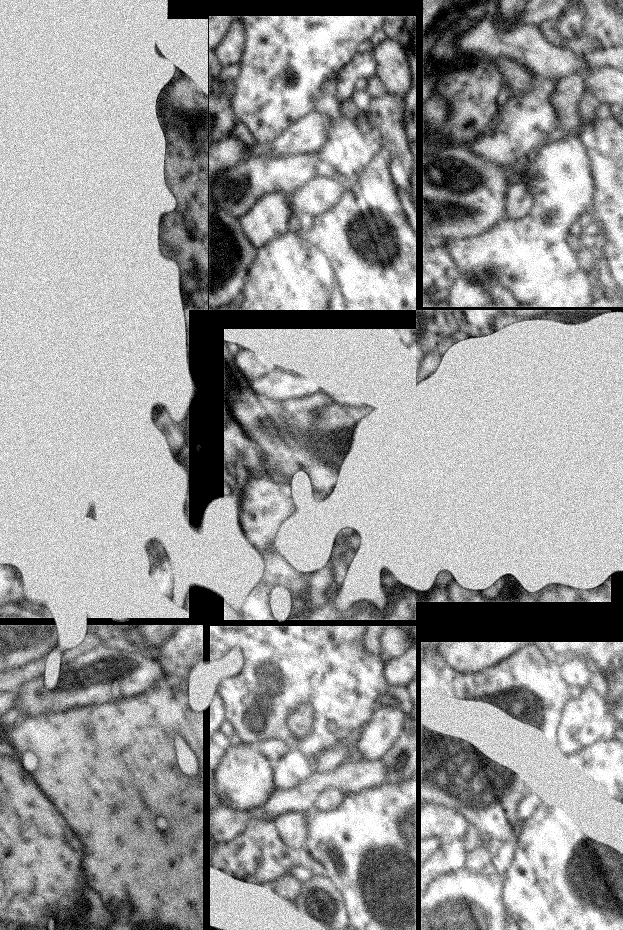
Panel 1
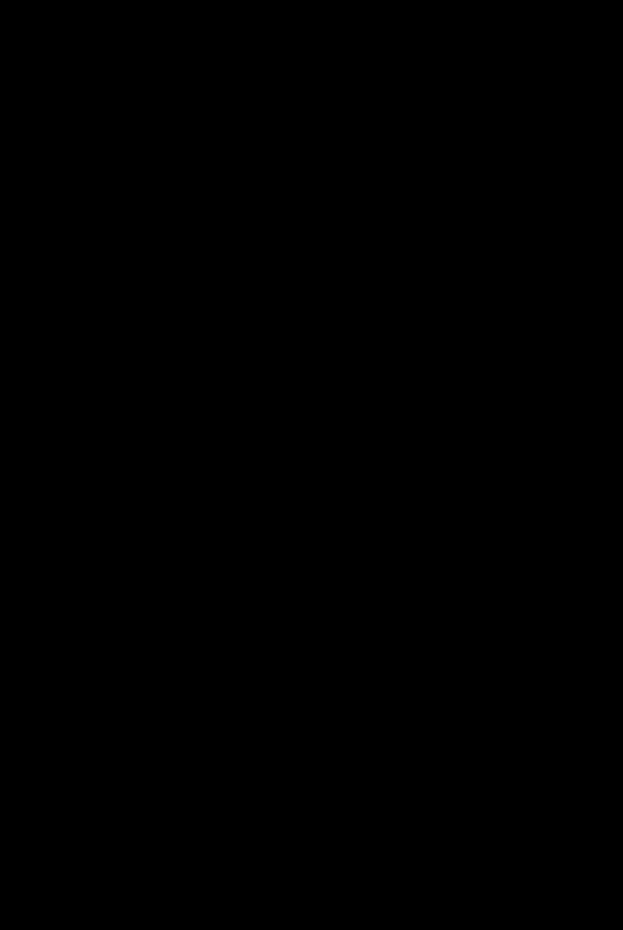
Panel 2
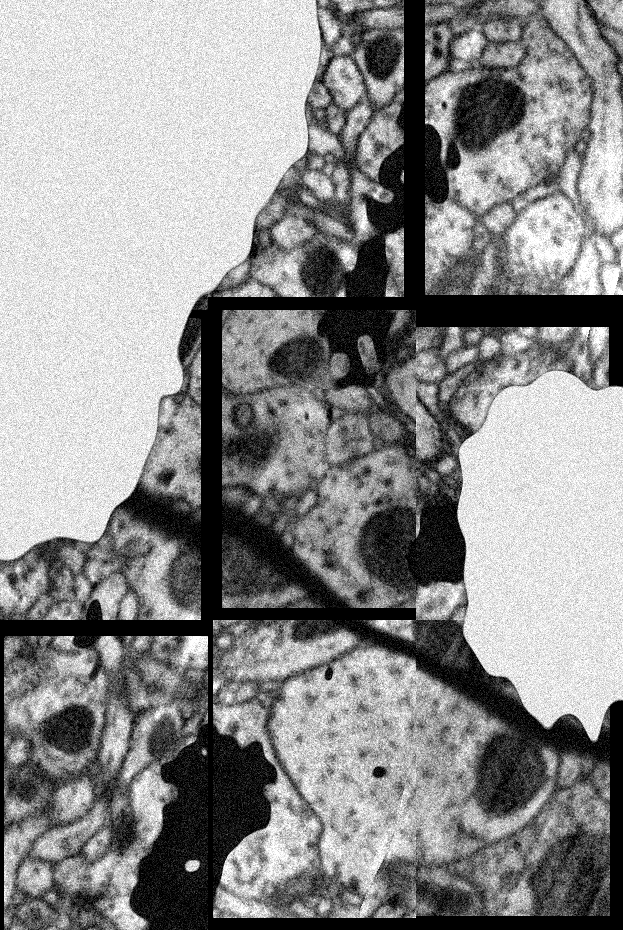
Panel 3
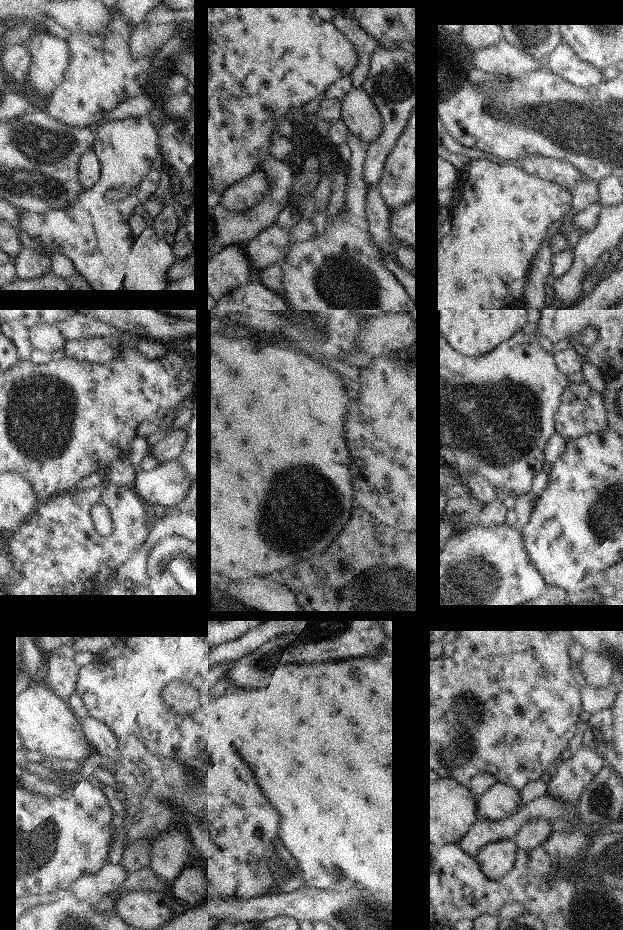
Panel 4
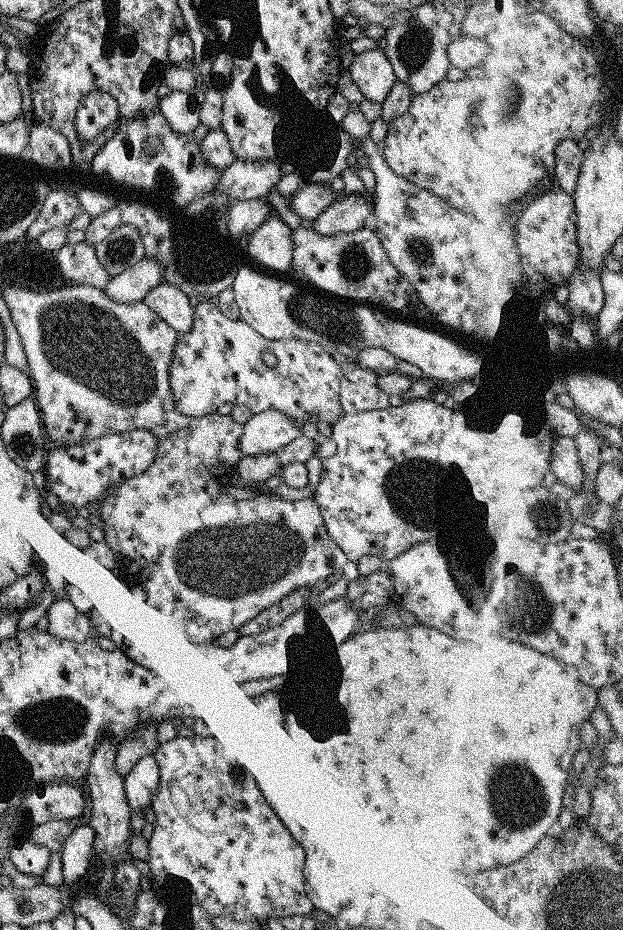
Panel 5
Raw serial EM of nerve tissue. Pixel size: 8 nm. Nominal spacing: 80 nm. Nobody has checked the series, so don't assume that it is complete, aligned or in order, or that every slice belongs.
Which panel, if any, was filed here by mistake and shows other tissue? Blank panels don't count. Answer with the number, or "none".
none

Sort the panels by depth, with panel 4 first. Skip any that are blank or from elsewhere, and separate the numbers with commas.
4, 1, 3, 5

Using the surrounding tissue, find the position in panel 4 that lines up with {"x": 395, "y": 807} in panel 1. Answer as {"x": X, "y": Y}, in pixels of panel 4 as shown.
{"x": 599, "y": 836}

